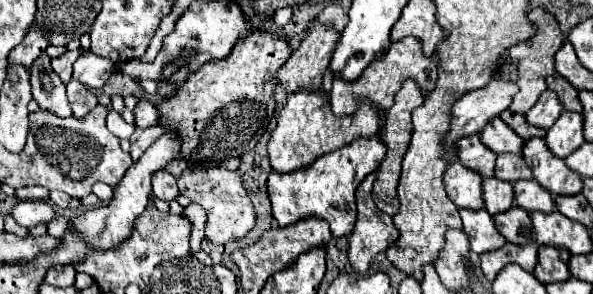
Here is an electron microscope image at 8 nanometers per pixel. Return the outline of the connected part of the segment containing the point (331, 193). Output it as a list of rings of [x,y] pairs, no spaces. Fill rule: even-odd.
[[[380,131],[372,137],[358,137],[344,149],[330,151],[318,157],[312,165],[296,169],[294,173],[276,173],[268,177],[268,195],[272,201],[272,213],[280,227],[292,225],[306,217],[322,217],[328,221],[334,237],[350,235],[356,223],[356,187],[358,183],[382,163],[386,155],[386,145]],[[332,205],[338,205],[334,209]]]

